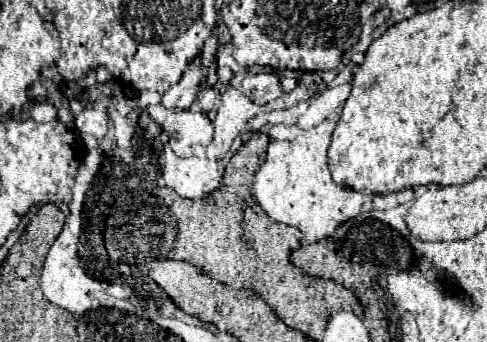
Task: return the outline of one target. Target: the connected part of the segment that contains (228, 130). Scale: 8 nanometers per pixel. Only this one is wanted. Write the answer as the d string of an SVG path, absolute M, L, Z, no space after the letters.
M225 89L221 93L221 105L215 115L215 133L213 133L213 141L207 155L217 159L217 145L219 145L217 141L233 141L233 135L239 133L239 129L247 123L247 119L251 119L253 115L261 111L271 111L281 107L283 107L283 95L271 103L255 105L241 91Z

